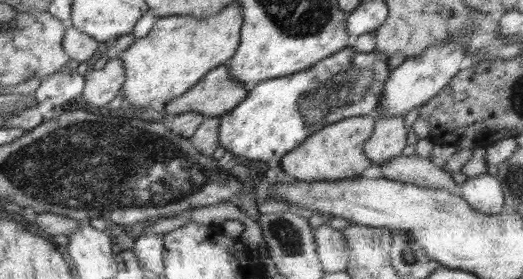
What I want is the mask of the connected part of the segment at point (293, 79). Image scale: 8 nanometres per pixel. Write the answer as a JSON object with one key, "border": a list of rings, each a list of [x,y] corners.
{"border":[[[350,46],[318,61],[306,70],[258,83],[246,95],[244,101],[220,116],[219,146],[232,153],[234,157],[241,156],[255,162],[273,164],[325,125],[336,123],[341,119],[373,115],[379,107],[378,102],[382,96],[380,92],[384,90],[384,84],[391,72],[388,69],[388,59],[388,56],[376,50],[371,53],[358,53]]]}

